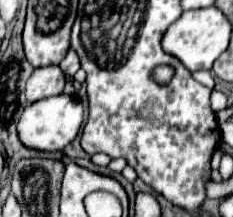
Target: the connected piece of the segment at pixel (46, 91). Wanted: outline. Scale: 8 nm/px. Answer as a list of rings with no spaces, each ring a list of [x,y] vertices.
[[[58,65],[38,67],[38,69],[34,69],[34,73],[30,75],[30,79],[26,83],[26,99],[30,103],[34,103],[44,97],[60,95],[62,89],[64,89],[64,73]]]

